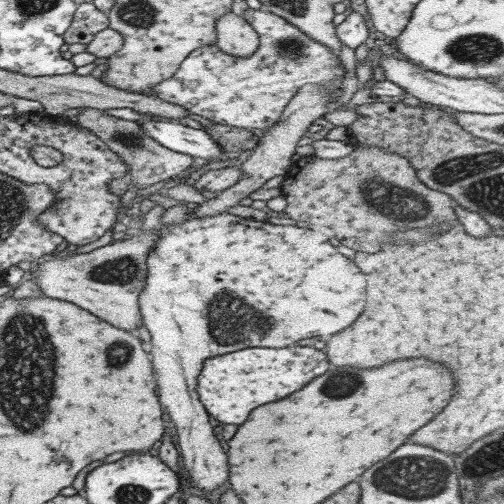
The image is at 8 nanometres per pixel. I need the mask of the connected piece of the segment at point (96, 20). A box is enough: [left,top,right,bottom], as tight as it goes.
[63,3,109,44]

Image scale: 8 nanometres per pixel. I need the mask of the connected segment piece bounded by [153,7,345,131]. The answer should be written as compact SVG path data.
M265 8L243 12L243 18L257 33L255 52L247 58L223 54L215 44L192 50L177 70L153 88L153 96L187 109L214 124L236 128L266 130L283 113L291 97L307 83L325 85L333 93L328 106L342 94L340 85L344 68L337 54L319 42L313 42L297 26L271 14Z

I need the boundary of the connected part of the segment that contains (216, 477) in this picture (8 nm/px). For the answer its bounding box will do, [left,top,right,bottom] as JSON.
[139,205,365,494]

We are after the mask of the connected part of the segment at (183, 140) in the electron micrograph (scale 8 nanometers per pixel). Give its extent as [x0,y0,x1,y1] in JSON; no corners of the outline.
[137,119,225,161]

